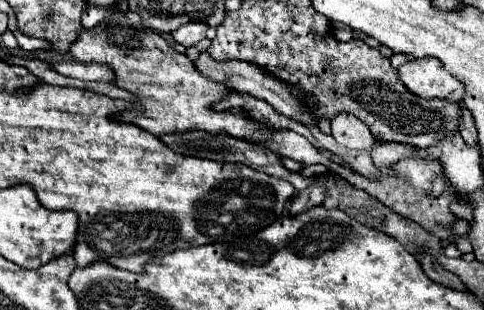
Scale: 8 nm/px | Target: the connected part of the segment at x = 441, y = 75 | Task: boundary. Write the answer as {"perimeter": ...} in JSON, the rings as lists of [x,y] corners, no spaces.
{"perimeter":[[[410,59],[398,69],[398,73],[402,83],[418,97],[460,101],[466,93],[466,87],[462,87],[456,77],[446,75],[446,69],[438,59]]]}

